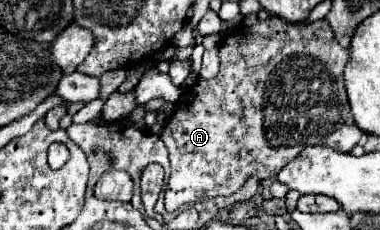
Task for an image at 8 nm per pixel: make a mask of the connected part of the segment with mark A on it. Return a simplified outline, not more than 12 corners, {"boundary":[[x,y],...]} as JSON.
{"boundary":[[326,20],[224,36],[160,136],[166,210],[350,152]]}

